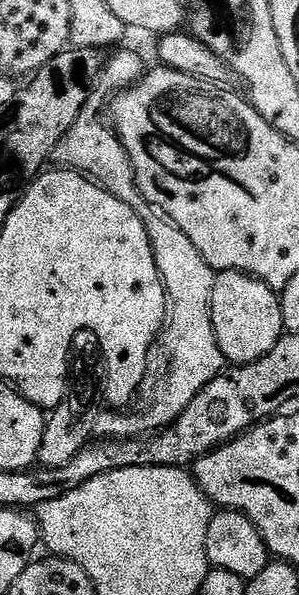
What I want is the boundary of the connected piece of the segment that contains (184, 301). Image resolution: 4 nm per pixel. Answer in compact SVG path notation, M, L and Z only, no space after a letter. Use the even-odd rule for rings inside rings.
M92 92L87 99L83 114L73 123L73 127L59 141L54 142L50 160L56 166L74 169L91 178L95 184L109 191L121 203L133 207L137 211L137 219L145 223L149 243L153 247L153 255L157 263L157 271L163 280L163 289L167 292L169 312L165 328L161 334L162 344L167 344L167 353L171 356L171 370L167 373L167 382L159 389L151 409L144 413L127 413L131 411L100 412L95 419L94 436L99 439L118 439L120 437L141 437L152 431L172 425L197 399L197 395L206 385L213 383L217 375L225 368L223 352L217 347L217 335L213 331L213 315L211 314L211 292L215 282L216 270L205 263L201 251L193 247L193 242L181 227L177 227L167 218L137 187L137 179L133 171L133 163L125 151L119 136L106 120L99 118L99 112L105 109L103 97Z

